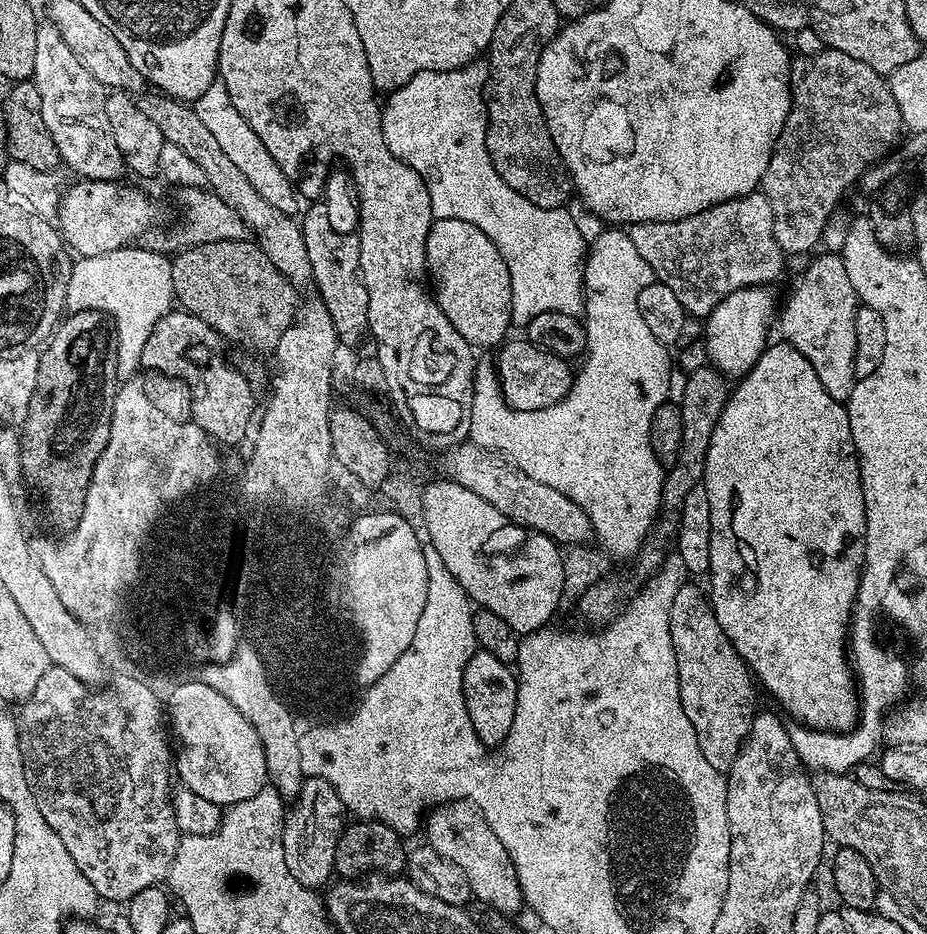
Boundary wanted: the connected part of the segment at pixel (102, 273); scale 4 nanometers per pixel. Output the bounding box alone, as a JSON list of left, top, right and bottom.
[64,246,174,381]

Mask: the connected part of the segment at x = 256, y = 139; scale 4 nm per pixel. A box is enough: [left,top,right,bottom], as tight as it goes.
[192,80,301,217]

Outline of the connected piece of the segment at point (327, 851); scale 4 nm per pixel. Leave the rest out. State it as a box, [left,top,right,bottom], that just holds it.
[282,777,346,890]

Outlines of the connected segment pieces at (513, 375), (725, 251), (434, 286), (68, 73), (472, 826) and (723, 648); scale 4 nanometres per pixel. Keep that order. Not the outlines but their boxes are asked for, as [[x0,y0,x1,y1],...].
[[494,338,574,410],[627,190,785,318],[426,216,514,349],[32,22,126,180],[426,799,525,917],[670,583,757,773]]

